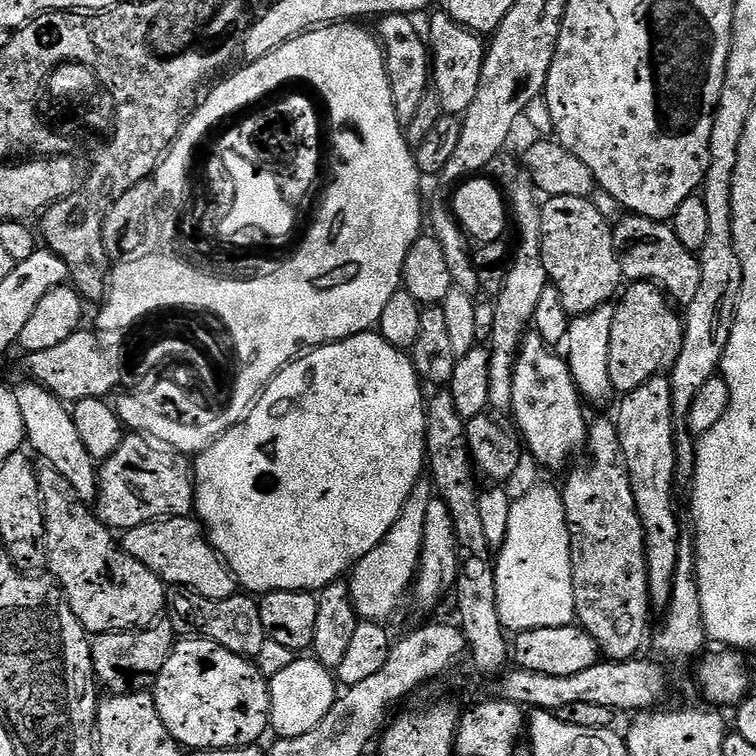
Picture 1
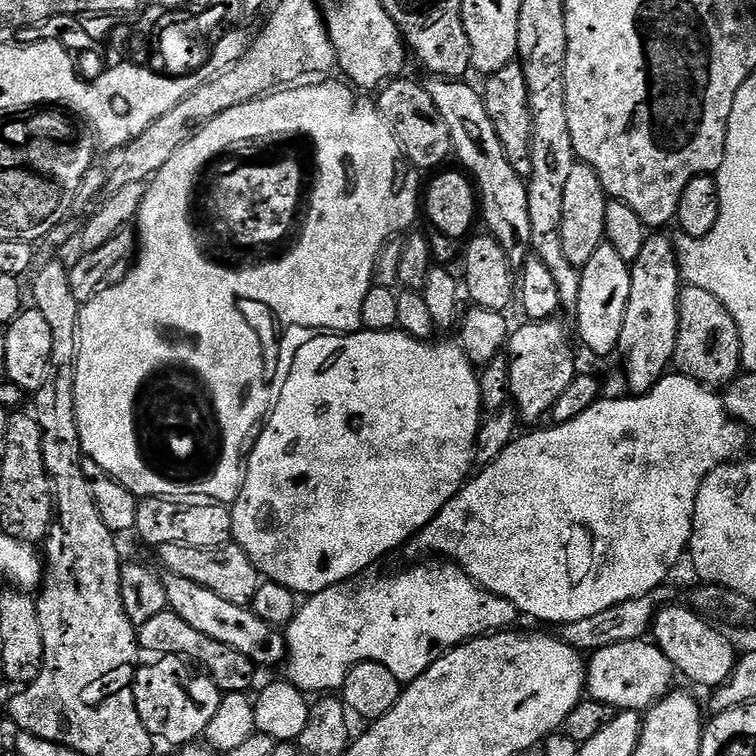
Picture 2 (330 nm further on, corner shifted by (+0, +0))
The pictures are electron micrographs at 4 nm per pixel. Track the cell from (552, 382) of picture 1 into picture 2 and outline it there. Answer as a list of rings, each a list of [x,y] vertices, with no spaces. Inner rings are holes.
[[[432,78],[426,87],[430,98],[434,98],[434,106],[438,106],[438,114],[446,121],[446,130],[450,130],[450,142],[454,156],[460,159],[459,167],[470,177],[478,193],[478,212],[487,235],[496,239],[498,246],[506,250],[508,261],[513,269],[523,268],[532,250],[530,242],[530,202],[525,177],[520,176],[510,166],[510,158],[506,158],[506,150],[502,150],[502,142],[498,142],[498,130],[494,130],[494,122],[490,122],[490,114],[486,114],[484,97],[479,87],[471,88],[463,79],[445,80]]]

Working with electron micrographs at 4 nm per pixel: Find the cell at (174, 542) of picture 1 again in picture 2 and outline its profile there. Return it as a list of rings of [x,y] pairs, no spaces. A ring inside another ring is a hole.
[[[234,542],[224,544],[221,548],[167,544],[158,549],[158,556],[167,571],[173,572],[175,576],[190,578],[190,582],[198,582],[198,586],[206,586],[206,590],[214,590],[214,594],[226,598],[226,602],[234,602],[234,606],[249,607],[262,583],[260,571],[254,562],[250,562],[248,555]]]

